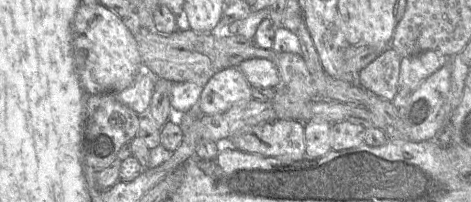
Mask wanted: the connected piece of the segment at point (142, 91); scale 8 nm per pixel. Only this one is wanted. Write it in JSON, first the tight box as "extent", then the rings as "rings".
{"extent":[111,65,156,115],"rings":[[[141,65],[136,78],[129,87],[111,94],[138,115],[145,114],[150,107],[156,80],[156,75],[146,65]]]}

